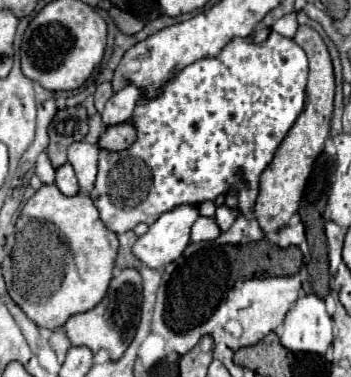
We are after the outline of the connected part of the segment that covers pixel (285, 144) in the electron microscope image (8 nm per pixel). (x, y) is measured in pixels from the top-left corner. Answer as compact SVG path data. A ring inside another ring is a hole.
M301 25L293 37L303 51L309 57L309 81L307 81L307 99L305 99L305 109L281 141L281 145L275 151L273 161L263 169L261 179L259 179L259 195L253 207L253 215L261 227L263 233L279 231L283 229L289 219L295 215L299 209L299 201L307 183L307 177L311 173L311 167L317 159L317 155L323 151L323 143L329 135L329 121L333 113L333 93L335 93L335 77L333 77L333 67L331 67L331 57L327 53L327 47L323 39L319 37L317 31L311 27Z

